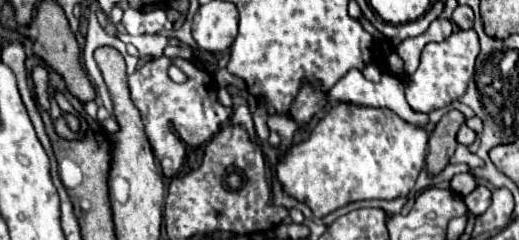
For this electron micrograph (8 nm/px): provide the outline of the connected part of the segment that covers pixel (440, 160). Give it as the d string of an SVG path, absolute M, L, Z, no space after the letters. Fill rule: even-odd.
M450 109L442 117L442 121L436 125L436 131L432 131L430 143L428 143L428 155L426 155L428 177L440 175L444 171L444 167L448 165L448 161L454 155L454 149L458 145L456 133L462 123L464 123L464 115L456 109Z

